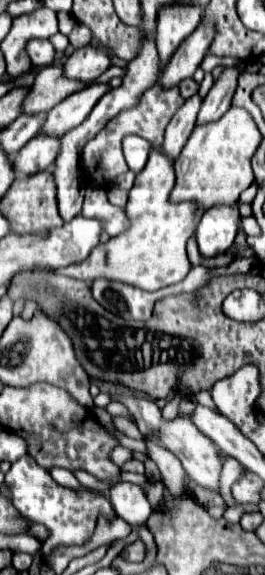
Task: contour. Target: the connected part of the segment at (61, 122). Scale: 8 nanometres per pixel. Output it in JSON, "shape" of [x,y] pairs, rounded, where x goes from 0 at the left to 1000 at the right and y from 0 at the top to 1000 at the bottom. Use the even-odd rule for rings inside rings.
{"shape":[[[347,146],[340,153],[317,153],[302,160],[279,160],[249,174],[234,174],[219,184],[204,184],[181,195],[181,205],[166,212],[166,223],[151,233],[196,233],[234,237],[257,226],[287,223],[325,209],[325,202],[347,195],[362,177],[415,157],[408,146]]]}

